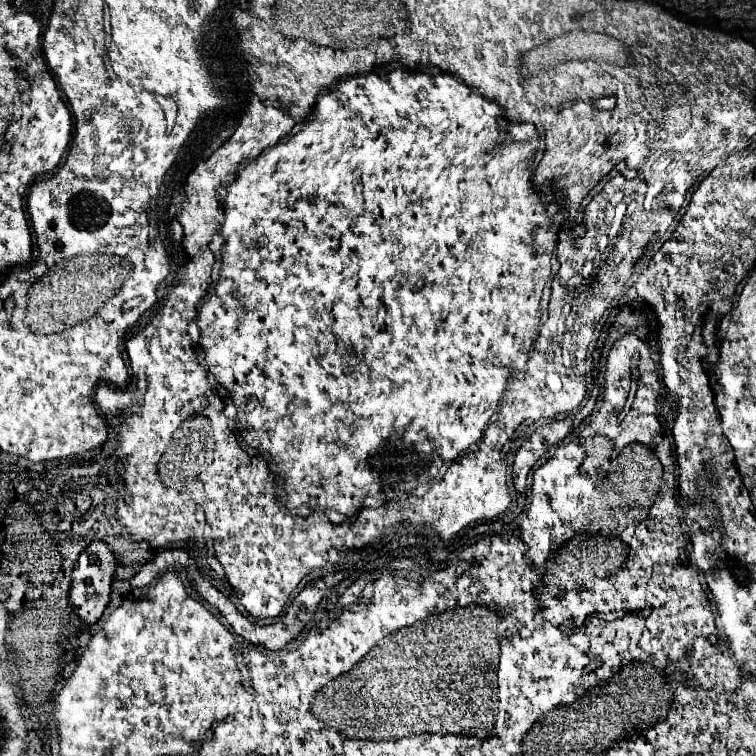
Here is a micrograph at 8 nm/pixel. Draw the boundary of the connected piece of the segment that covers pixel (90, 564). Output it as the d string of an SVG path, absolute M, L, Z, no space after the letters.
M93 542L77 560L77 568L73 570L71 576L71 590L69 590L69 604L75 608L75 612L79 612L79 618L85 622L85 626L93 626L107 602L109 602L109 594L111 594L111 582L113 582L113 572L115 572L117 564L113 560L113 552L107 548L105 542Z

